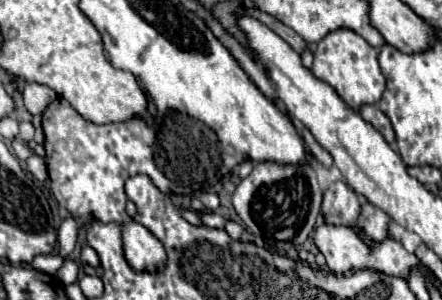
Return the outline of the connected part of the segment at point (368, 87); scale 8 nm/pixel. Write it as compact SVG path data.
M337 29L325 35L315 47L313 75L329 83L339 97L353 109L359 109L365 103L377 103L385 91L385 77L377 63L377 49L371 47L361 35L351 29Z

